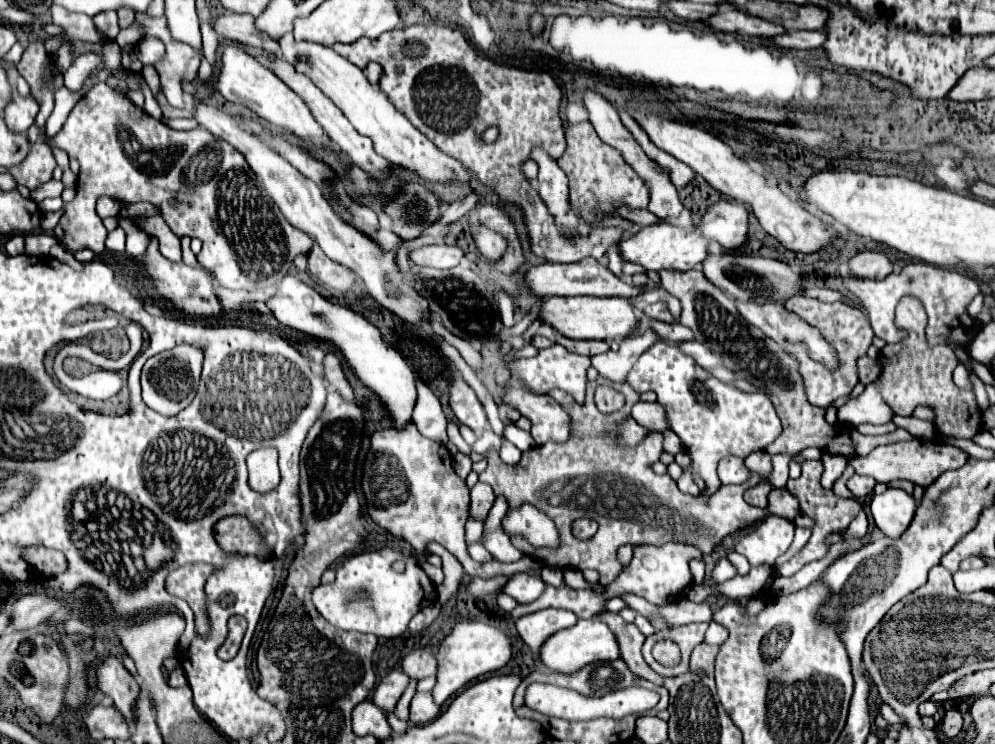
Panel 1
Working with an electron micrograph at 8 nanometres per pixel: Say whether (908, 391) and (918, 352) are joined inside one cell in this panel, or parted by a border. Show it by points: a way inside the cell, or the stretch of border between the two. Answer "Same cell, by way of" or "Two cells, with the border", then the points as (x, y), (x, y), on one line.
Same cell, by way of (913, 373)

